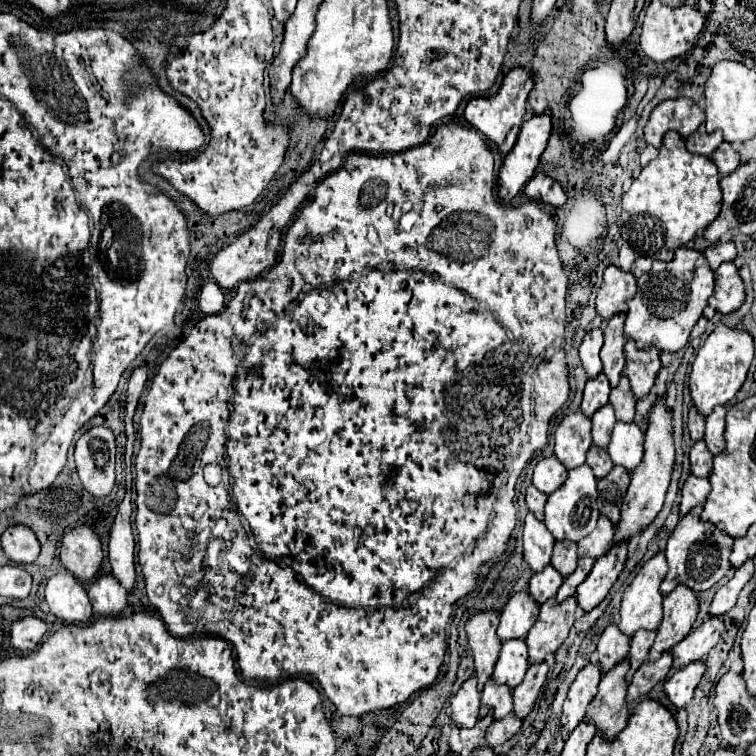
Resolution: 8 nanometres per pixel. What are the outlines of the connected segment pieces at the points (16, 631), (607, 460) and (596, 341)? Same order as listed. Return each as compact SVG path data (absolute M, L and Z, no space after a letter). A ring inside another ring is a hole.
M23 617L15 621L11 627L11 645L23 655L35 653L45 633L47 633L45 621L37 617Z
M591 445L591 449L587 451L587 465L593 469L595 477L605 477L613 469L613 461L607 449L601 449L595 445Z
M597 327L597 329L591 329L585 337L583 337L583 343L579 347L579 357L581 357L581 363L587 371L589 377L597 377L599 371L601 371L601 359L599 359L599 351L603 347L603 329Z

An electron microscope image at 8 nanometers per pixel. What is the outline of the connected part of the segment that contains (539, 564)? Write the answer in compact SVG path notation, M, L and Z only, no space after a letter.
M527 513L523 525L523 557L533 571L541 571L553 553L555 539L549 535L549 529L535 515Z

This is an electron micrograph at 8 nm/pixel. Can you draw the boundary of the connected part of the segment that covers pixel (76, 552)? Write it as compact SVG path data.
M77 527L69 531L61 541L59 559L67 571L81 583L93 583L99 575L103 549L99 535L89 527Z

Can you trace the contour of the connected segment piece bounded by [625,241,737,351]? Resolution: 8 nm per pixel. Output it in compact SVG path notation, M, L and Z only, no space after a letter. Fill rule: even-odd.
M717 241L703 253L697 249L679 247L673 261L655 261L653 269L637 279L637 293L629 299L629 311L625 321L625 337L637 341L639 347L655 345L659 351L679 351L687 345L693 325L699 321L707 299L715 293L713 271L723 261L735 261L737 247L733 241ZM707 257L707 261L705 261Z

